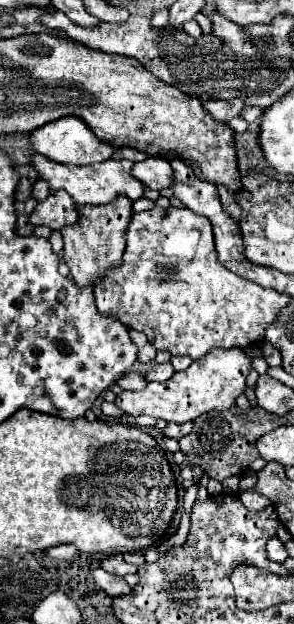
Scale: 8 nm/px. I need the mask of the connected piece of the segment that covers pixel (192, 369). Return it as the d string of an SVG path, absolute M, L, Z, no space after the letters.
M212 349L212 353L196 359L188 369L176 371L168 381L148 383L142 391L122 391L114 403L134 417L150 415L164 421L186 423L212 409L230 409L236 397L244 393L250 369L250 357L242 349Z

